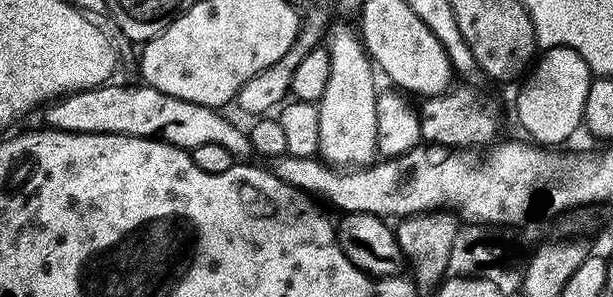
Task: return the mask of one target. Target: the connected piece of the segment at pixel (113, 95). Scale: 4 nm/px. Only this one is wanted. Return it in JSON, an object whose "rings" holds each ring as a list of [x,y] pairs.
{"rings":[[[100,86],[87,88],[84,92],[73,92],[54,102],[48,103],[42,109],[43,120],[48,129],[56,132],[96,132],[97,134],[125,134],[126,136],[150,136],[156,140],[164,140],[166,144],[176,144],[178,148],[193,149],[205,146],[205,142],[217,142],[217,146],[225,146],[229,154],[237,158],[247,158],[252,155],[252,146],[248,133],[231,120],[226,120],[222,111],[206,108],[193,102],[185,102],[181,98],[173,98],[169,94],[161,94],[161,90],[138,86],[139,88],[111,88]]]}

